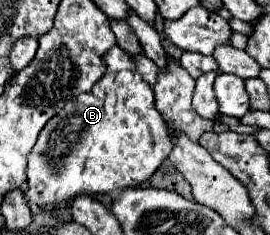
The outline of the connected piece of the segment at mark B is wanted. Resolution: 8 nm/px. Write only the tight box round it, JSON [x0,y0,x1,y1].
[25,47,173,205]

